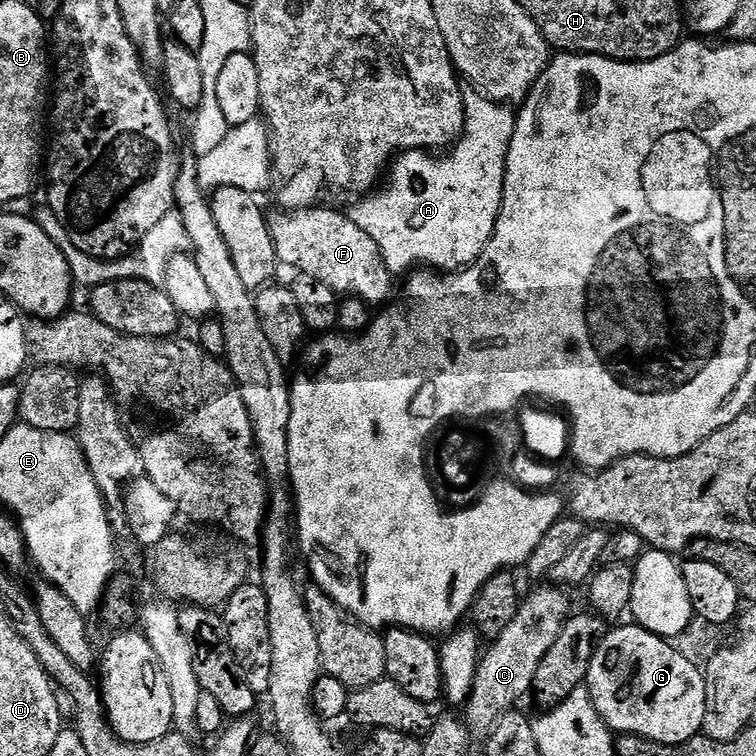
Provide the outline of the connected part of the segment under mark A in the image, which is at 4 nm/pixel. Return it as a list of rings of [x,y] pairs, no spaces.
[[[468,90],[464,93],[464,133],[459,140],[447,149],[443,154],[433,154],[428,150],[418,152],[401,152],[393,159],[390,165],[390,176],[392,172],[392,181],[389,182],[388,188],[381,187],[371,194],[365,195],[356,205],[350,209],[352,220],[378,242],[378,250],[382,250],[382,258],[386,266],[394,274],[408,274],[417,266],[427,266],[432,270],[439,270],[445,274],[449,272],[459,272],[461,268],[468,268],[486,250],[490,238],[496,229],[500,207],[504,201],[504,175],[506,174],[506,158],[510,150],[510,138],[514,138],[514,126],[516,125],[516,112],[509,105],[499,104],[497,100],[491,100],[488,96],[482,95],[479,90]]]

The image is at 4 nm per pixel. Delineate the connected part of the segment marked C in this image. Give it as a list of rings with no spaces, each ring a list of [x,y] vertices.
[[[547,586],[540,588],[523,597],[520,609],[510,622],[506,630],[497,636],[496,640],[487,645],[486,651],[481,655],[480,666],[476,671],[476,678],[472,692],[468,695],[468,702],[463,709],[468,724],[476,732],[487,734],[500,717],[513,711],[516,704],[524,695],[532,692],[534,674],[538,674],[538,665],[542,658],[554,646],[558,634],[562,634],[562,626],[569,616],[573,615],[574,607],[568,601],[563,587]]]

